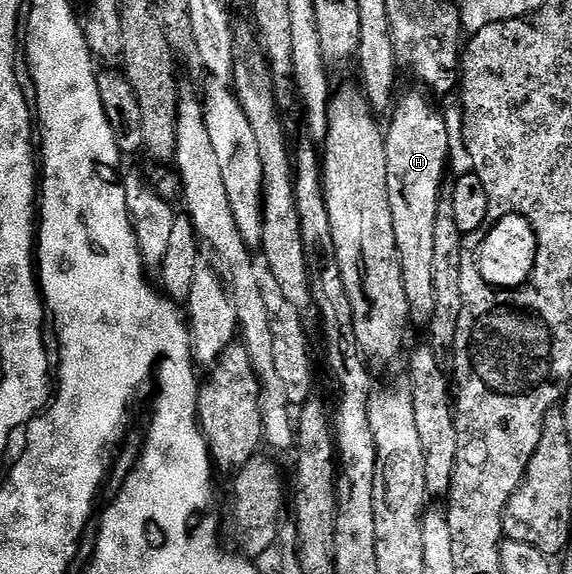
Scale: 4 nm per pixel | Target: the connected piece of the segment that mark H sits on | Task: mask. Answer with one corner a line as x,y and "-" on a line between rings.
421,91
410,92
406,97
397,101
396,107
393,109
392,117
394,121
391,122
390,128
385,129
386,134
386,153
388,154
388,202
392,206
392,230
396,230
396,250
398,251
398,257
400,258
400,266
402,267
402,277
404,278
404,294
408,296
408,306
410,307
410,319
416,325
426,326
432,318
432,312
435,307
435,283
433,282
433,252
434,247
434,235
435,235
435,221
437,204
442,198
442,191
444,189
444,183
442,179
446,176
446,159
450,156
450,128
446,125
446,120
421,96

